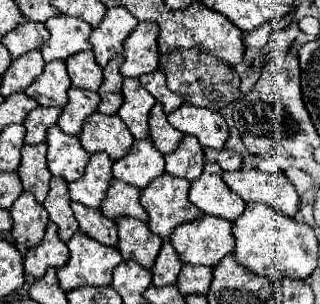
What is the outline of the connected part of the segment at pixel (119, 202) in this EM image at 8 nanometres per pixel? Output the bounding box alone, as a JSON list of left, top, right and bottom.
[100,180,148,222]

